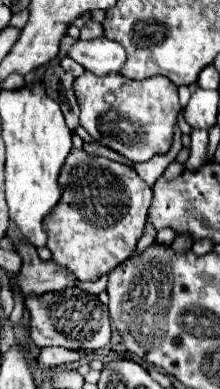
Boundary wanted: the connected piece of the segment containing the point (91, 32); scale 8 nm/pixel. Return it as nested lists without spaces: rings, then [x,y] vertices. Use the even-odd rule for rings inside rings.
[[[87,22],[81,28],[81,40],[95,40],[95,38],[101,38],[101,36],[103,36],[103,26],[97,24],[97,22]]]

